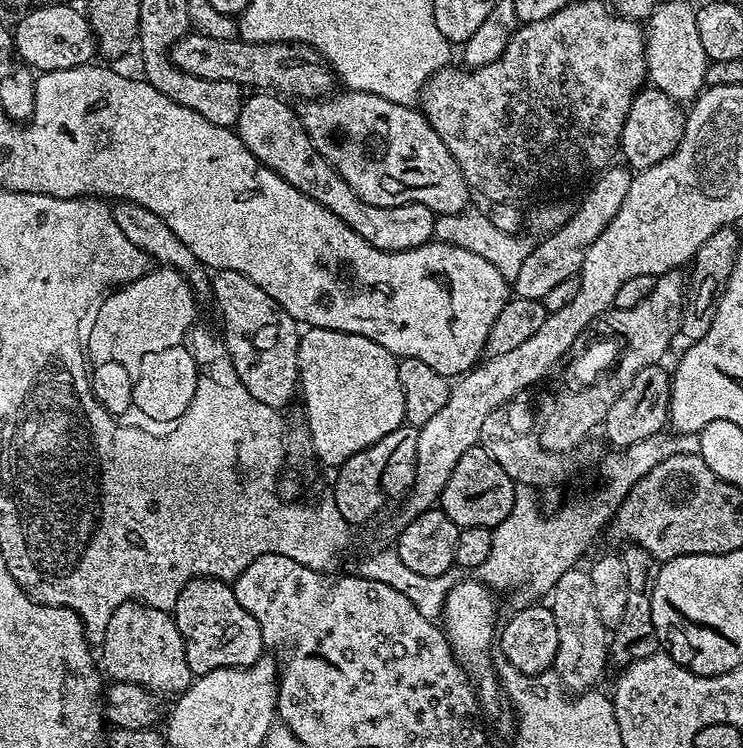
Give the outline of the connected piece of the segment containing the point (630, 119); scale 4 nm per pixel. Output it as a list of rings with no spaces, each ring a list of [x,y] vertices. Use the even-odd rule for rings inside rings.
[[[653,86],[641,88],[636,93],[622,126],[618,152],[621,157],[624,155],[623,163],[633,173],[637,173],[644,172],[650,166],[658,166],[658,162],[670,158],[670,154],[678,150],[678,142],[682,142],[685,115],[685,109],[662,90]]]

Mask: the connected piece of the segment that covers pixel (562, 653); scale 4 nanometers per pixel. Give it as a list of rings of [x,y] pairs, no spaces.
[[[583,567],[571,568],[550,593],[550,607],[558,622],[558,654],[554,671],[564,687],[573,694],[591,689],[592,684],[604,672],[604,663],[610,660],[610,632],[598,618],[598,606],[594,606],[594,582]]]

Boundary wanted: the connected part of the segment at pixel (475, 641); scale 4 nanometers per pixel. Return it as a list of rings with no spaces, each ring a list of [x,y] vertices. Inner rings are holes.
[[[479,579],[464,580],[453,583],[448,597],[444,599],[442,613],[442,627],[444,635],[448,637],[453,654],[456,655],[465,672],[472,677],[476,686],[476,695],[480,707],[485,713],[496,712],[502,704],[502,689],[500,678],[496,675],[493,657],[488,657],[487,648],[493,647],[498,636],[498,620],[496,624],[496,596],[497,593]]]

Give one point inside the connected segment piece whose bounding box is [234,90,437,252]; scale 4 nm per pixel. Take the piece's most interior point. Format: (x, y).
(269, 127)

